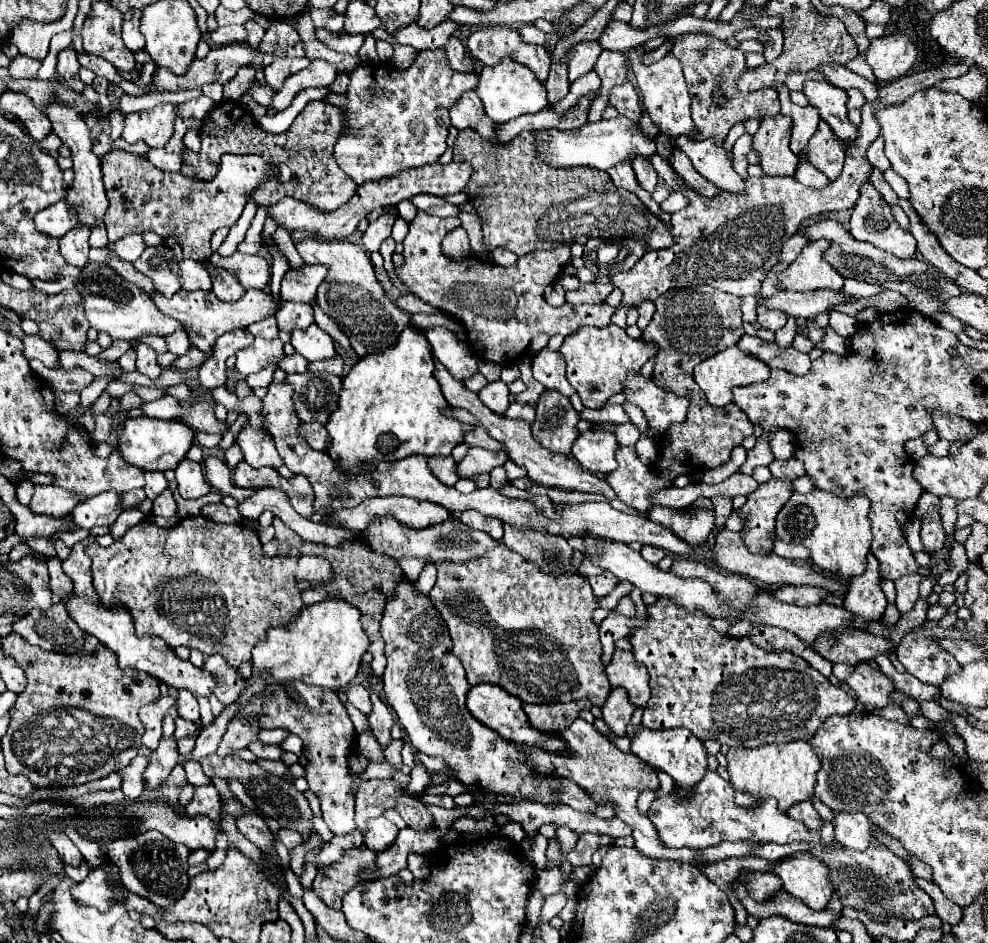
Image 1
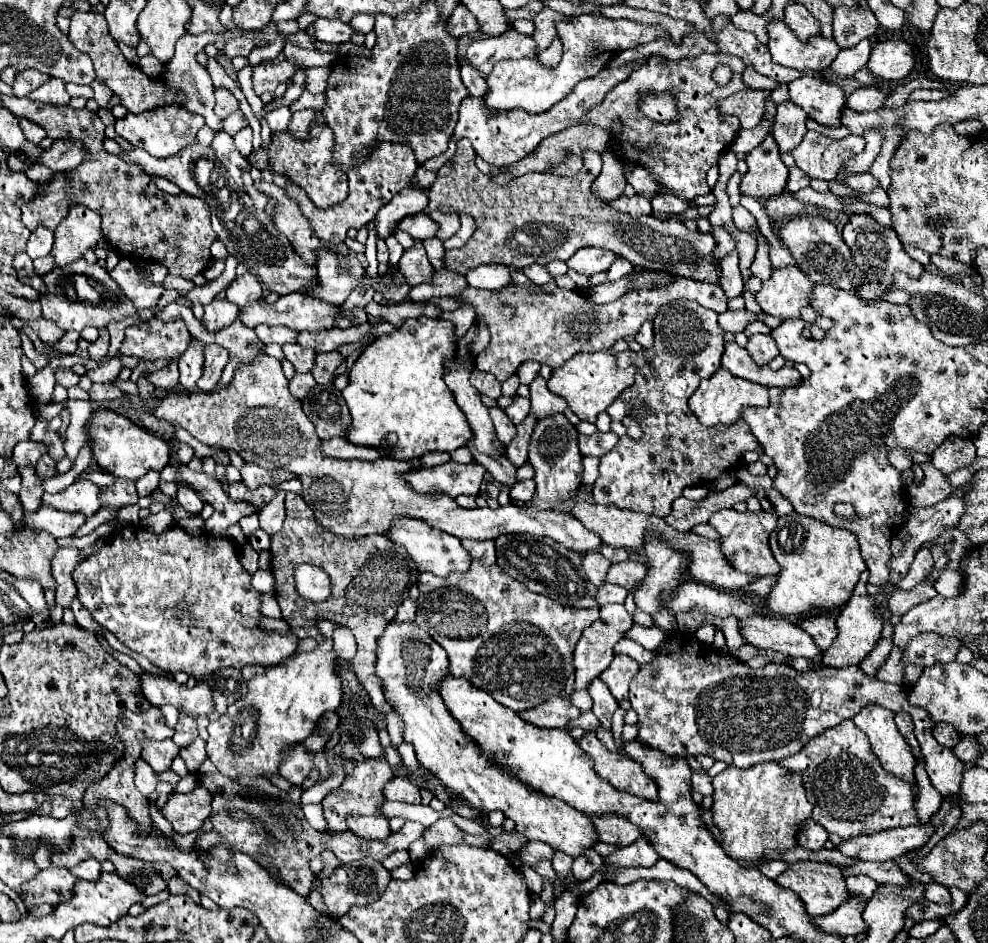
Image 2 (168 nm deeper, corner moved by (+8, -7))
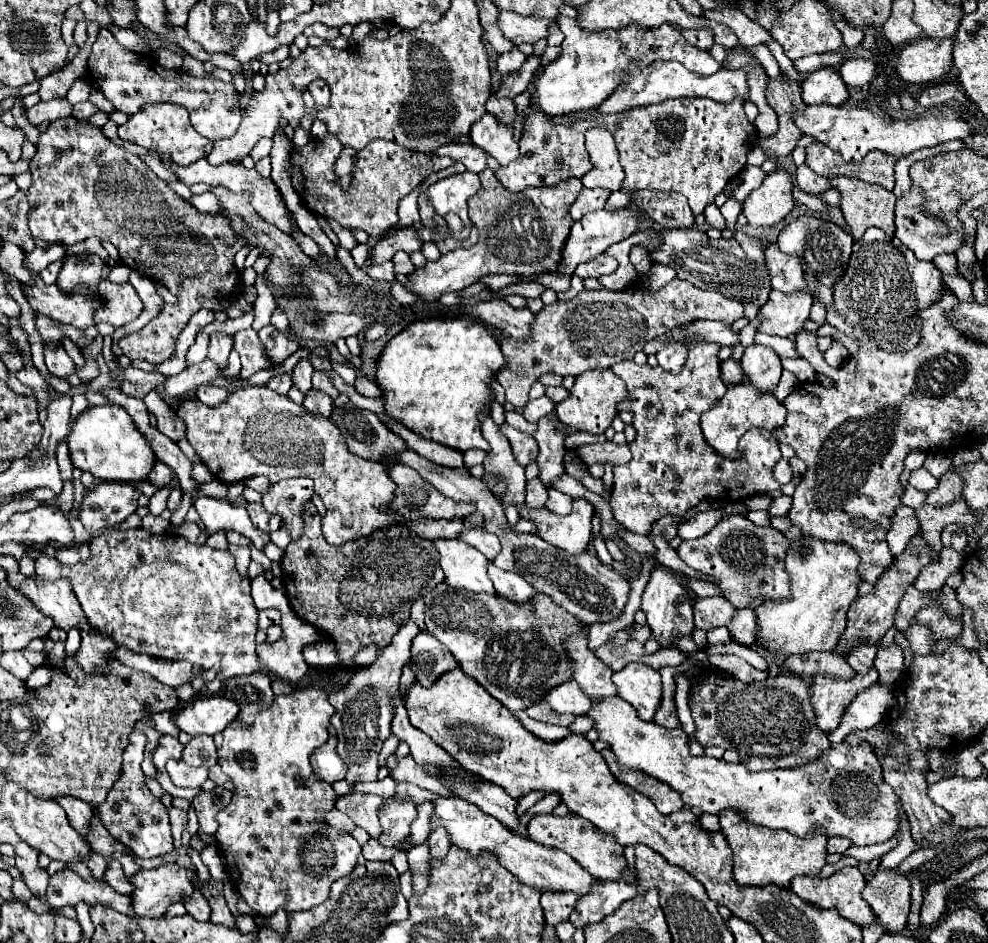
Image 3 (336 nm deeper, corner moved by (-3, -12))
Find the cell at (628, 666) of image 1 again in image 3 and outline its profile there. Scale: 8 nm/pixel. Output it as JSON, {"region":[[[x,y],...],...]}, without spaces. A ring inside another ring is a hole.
{"region":[[[629,663],[621,671],[613,673],[613,683],[621,699],[631,703],[639,717],[645,721],[653,719],[655,709],[661,701],[661,675],[649,665]]]}

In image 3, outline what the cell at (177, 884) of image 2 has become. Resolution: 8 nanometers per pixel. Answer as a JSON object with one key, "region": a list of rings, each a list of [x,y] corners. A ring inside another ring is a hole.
{"region":[[[193,891],[189,897],[185,897],[185,909],[189,915],[197,917],[199,921],[209,921],[211,907],[209,907],[205,895],[201,895],[199,891]]]}

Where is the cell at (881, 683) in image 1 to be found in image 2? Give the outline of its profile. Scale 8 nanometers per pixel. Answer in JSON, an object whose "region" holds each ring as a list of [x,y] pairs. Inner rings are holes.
{"region":[[[868,704],[852,720],[870,738],[872,752],[880,760],[882,768],[908,784],[916,784],[916,758],[910,744],[894,724],[894,712],[876,704]]]}

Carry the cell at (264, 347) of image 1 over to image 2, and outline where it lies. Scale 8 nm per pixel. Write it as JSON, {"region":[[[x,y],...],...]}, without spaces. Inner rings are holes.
{"region":[[[258,356],[254,364],[242,366],[235,372],[232,382],[214,392],[192,392],[192,394],[168,394],[160,406],[154,410],[158,418],[168,420],[170,424],[188,430],[196,440],[200,440],[206,446],[216,446],[220,450],[234,450],[238,452],[246,462],[256,464],[260,468],[286,468],[294,474],[298,474],[298,480],[302,482],[302,498],[314,512],[316,524],[324,530],[330,530],[332,534],[338,534],[342,538],[358,538],[368,534],[388,534],[394,520],[400,518],[418,518],[428,522],[432,528],[444,530],[456,538],[470,538],[470,540],[494,540],[502,534],[532,534],[532,536],[548,536],[560,544],[564,544],[570,550],[576,552],[592,552],[602,546],[602,540],[598,534],[588,530],[578,518],[568,516],[558,510],[540,512],[534,508],[520,508],[514,504],[500,506],[496,510],[492,508],[474,508],[466,510],[460,508],[454,498],[446,494],[416,494],[408,484],[402,480],[402,472],[408,472],[408,462],[398,462],[396,458],[382,458],[376,462],[366,460],[336,460],[326,458],[320,450],[322,440],[316,436],[314,424],[304,414],[302,402],[294,398],[288,390],[288,380],[282,374],[282,366],[272,356]]]}

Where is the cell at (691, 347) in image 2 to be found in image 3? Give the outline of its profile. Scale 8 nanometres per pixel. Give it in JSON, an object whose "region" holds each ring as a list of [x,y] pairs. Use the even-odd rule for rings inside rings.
{"region":[[[697,333],[687,335],[687,361],[681,369],[681,373],[673,375],[665,369],[651,367],[651,365],[637,365],[635,361],[621,361],[615,363],[611,369],[615,375],[619,375],[629,389],[629,399],[619,403],[619,411],[631,411],[633,413],[633,427],[637,429],[637,437],[633,443],[629,443],[633,459],[627,465],[619,465],[613,469],[615,481],[611,489],[611,511],[615,519],[625,525],[633,533],[647,535],[653,527],[653,523],[665,515],[685,515],[687,509],[695,507],[703,499],[721,499],[721,501],[743,501],[747,497],[777,491],[781,485],[773,477],[773,467],[781,459],[779,443],[777,439],[767,439],[757,427],[751,427],[741,439],[739,439],[739,451],[741,459],[727,459],[721,457],[717,451],[709,447],[705,441],[699,417],[703,411],[713,407],[721,395],[725,395],[727,387],[721,381],[721,363],[719,363],[719,343],[707,343]]]}

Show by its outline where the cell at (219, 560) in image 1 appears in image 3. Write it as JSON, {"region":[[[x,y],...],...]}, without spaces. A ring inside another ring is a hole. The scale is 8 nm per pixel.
{"region":[[[145,529],[109,531],[91,539],[89,549],[91,559],[73,567],[41,555],[37,559],[35,573],[51,581],[67,577],[95,629],[105,631],[115,643],[131,649],[133,653],[147,653],[169,661],[187,661],[191,665],[203,665],[203,669],[219,665],[219,681],[259,671],[259,655],[255,649],[259,611],[251,599],[251,581],[239,575],[229,551],[217,551],[209,545],[193,545],[185,537],[169,533],[153,535]]]}

